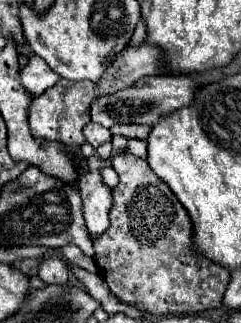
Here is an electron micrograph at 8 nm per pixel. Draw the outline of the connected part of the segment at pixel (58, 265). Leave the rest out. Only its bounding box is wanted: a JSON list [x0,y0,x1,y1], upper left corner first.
[38,256,68,284]

